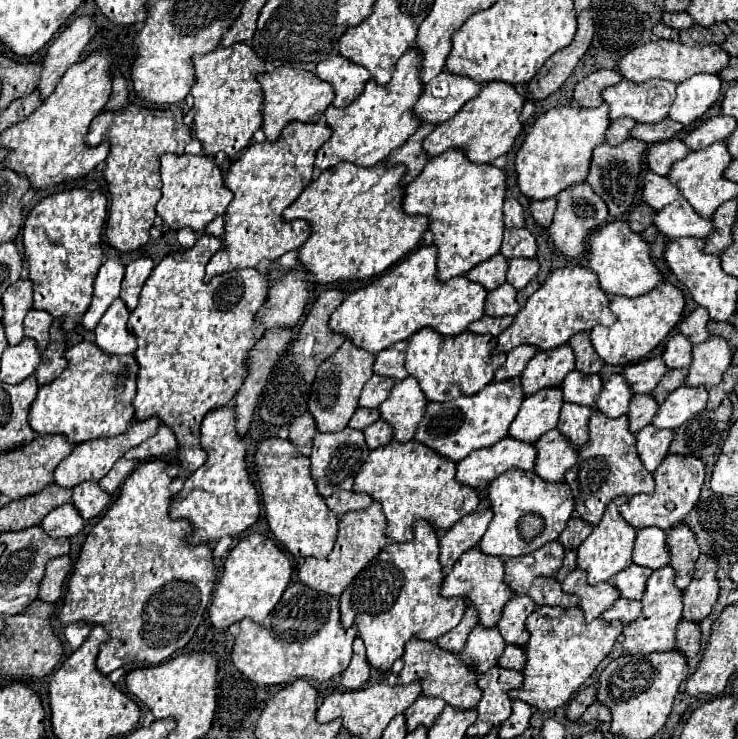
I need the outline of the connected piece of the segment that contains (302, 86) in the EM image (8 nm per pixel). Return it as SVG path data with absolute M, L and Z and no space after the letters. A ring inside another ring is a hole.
M277 67L271 73L263 73L257 77L265 101L263 101L263 131L269 141L275 141L283 127L291 121L301 121L301 123L317 123L321 121L325 109L331 105L335 93L331 85L325 81L319 81L317 75L305 71L305 69L295 69L295 67Z

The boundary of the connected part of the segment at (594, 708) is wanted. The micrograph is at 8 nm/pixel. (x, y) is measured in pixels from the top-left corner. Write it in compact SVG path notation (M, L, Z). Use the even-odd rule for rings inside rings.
M593 703L583 715L581 715L583 723L591 723L591 721L601 721L601 723L611 723L611 713L607 707L603 707L601 703Z

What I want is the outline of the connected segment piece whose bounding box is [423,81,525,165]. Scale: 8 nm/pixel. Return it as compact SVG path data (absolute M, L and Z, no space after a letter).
M491 81L479 91L477 97L467 101L455 117L437 125L433 133L423 139L423 151L429 157L435 157L447 149L459 149L471 163L491 163L499 155L505 155L513 147L515 137L521 133L519 113L523 103L525 99L515 91L515 87L503 85L503 81Z

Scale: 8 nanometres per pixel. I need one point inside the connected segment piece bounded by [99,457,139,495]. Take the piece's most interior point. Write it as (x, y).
(112, 481)

